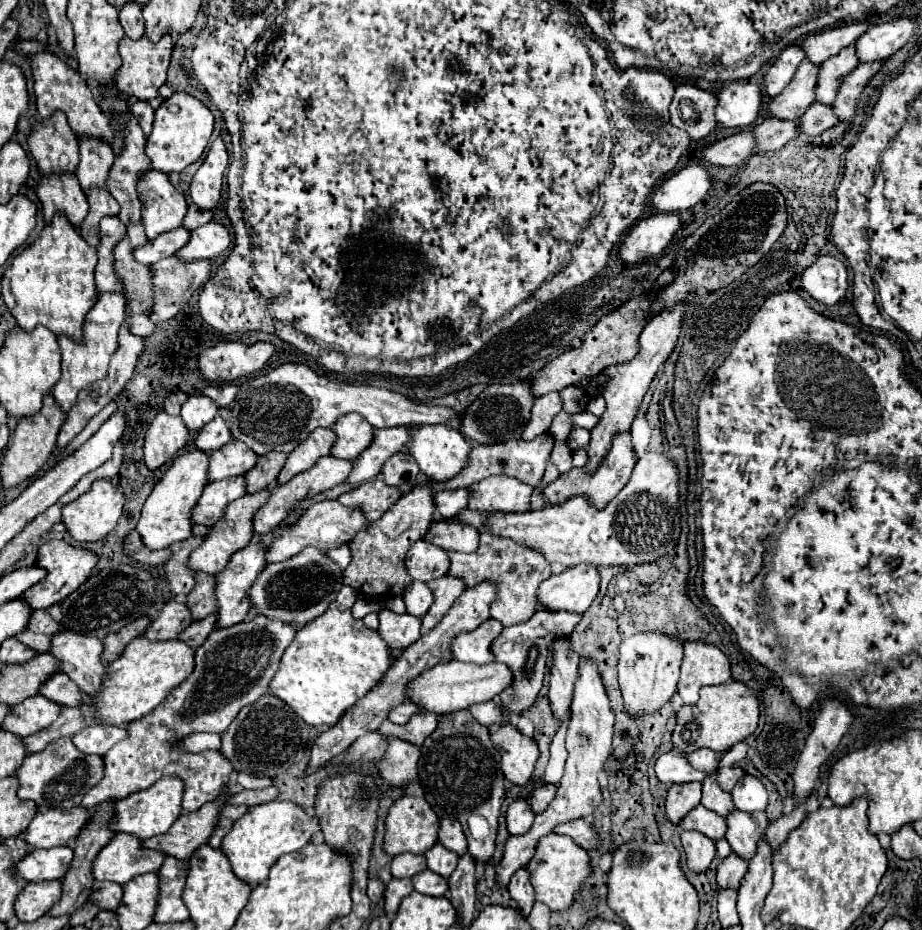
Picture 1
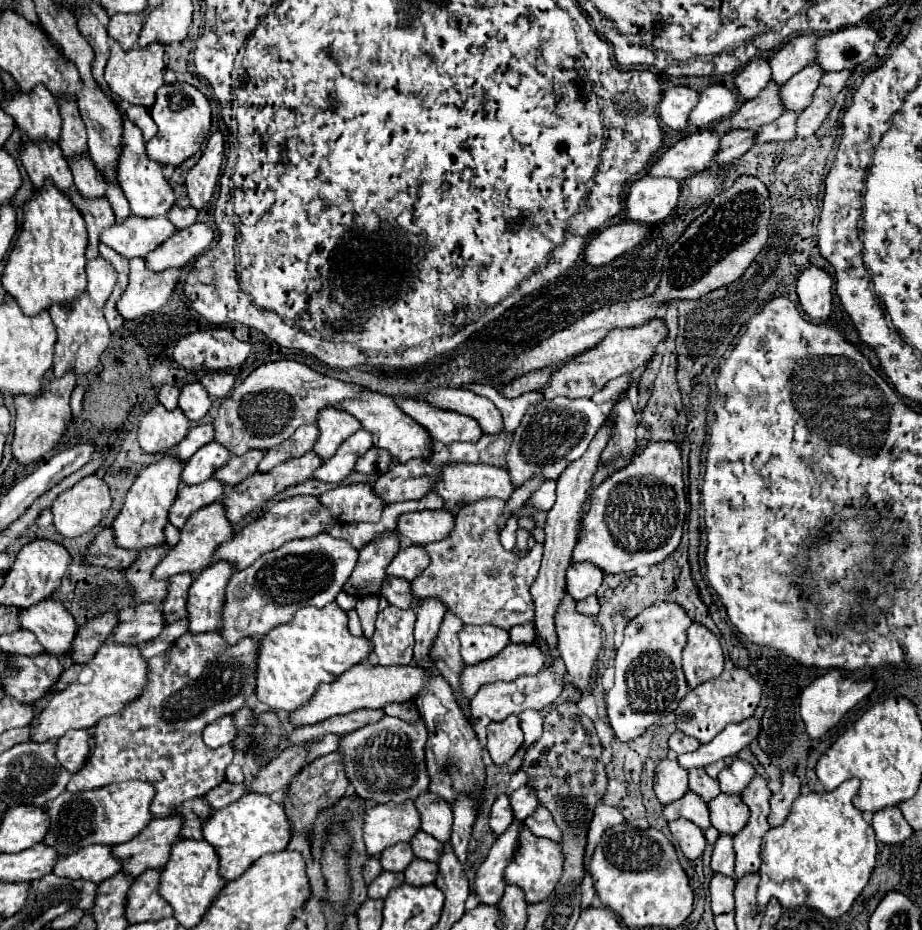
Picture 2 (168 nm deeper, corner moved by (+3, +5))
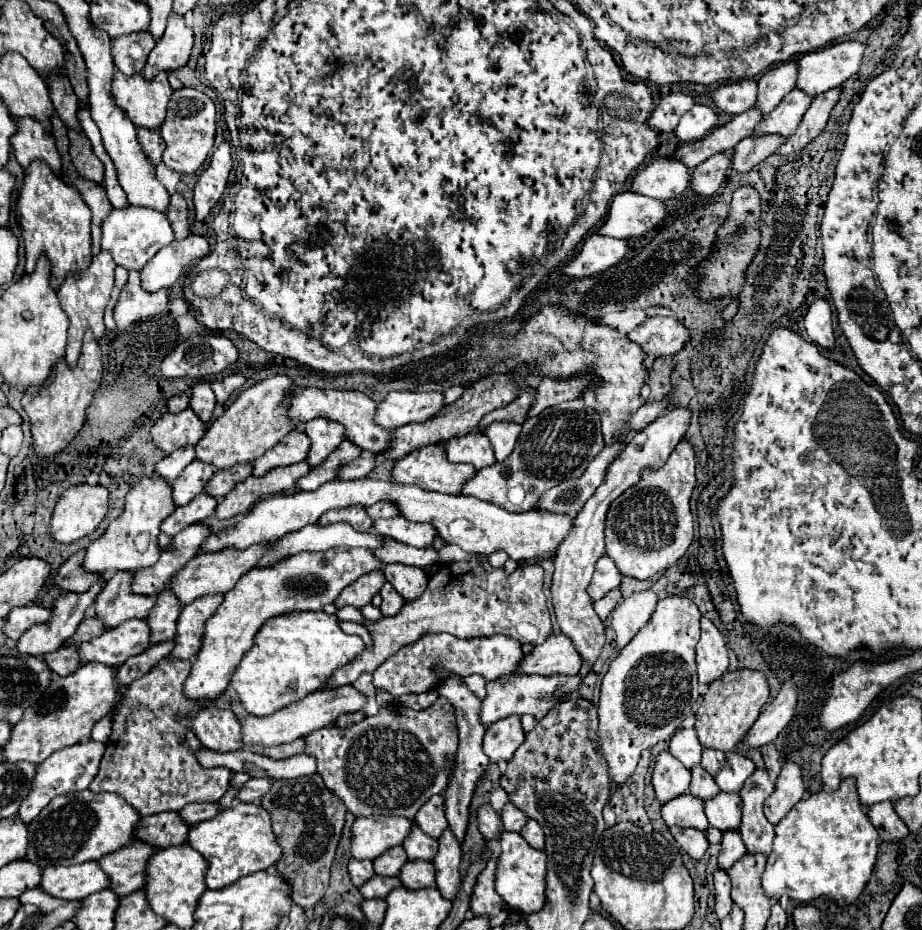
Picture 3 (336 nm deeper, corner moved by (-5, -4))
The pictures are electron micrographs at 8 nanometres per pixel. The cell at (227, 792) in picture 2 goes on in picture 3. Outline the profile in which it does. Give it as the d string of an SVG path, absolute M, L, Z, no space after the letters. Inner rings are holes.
M189 803L187 807L183 807L179 813L179 817L187 819L187 823L195 825L195 823L201 823L201 821L207 821L211 817L215 817L219 813L219 805L217 803Z

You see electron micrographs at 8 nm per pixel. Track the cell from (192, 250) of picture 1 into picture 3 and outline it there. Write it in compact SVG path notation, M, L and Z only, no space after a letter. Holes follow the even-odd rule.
M189 235L181 241L171 241L141 269L141 287L149 293L171 287L179 279L181 269L193 261L199 261L207 253L209 243L201 235Z

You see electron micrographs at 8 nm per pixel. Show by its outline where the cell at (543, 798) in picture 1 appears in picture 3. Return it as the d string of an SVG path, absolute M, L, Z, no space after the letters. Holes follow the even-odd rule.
M507 803L503 807L503 811L499 813L499 817L501 817L501 823L503 823L503 829L505 831L521 831L523 825L527 823L527 815L523 811L519 811L511 803Z

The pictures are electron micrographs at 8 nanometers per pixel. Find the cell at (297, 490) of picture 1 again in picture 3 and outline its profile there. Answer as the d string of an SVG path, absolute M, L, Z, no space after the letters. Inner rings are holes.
M303 461L291 467L275 467L263 477L247 477L243 483L237 483L237 487L233 487L233 491L229 491L223 499L219 499L219 507L215 509L217 519L243 515L259 501L259 497L263 499L293 489L297 485L297 479L307 475L307 471L309 465Z

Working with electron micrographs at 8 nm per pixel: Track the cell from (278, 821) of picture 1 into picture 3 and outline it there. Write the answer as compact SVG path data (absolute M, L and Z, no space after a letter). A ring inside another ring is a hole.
M237 803L229 809L223 809L215 819L191 825L187 843L209 863L205 875L205 883L209 889L227 887L245 875L271 867L281 857L281 847L275 843L275 835L271 831L269 813L253 803Z

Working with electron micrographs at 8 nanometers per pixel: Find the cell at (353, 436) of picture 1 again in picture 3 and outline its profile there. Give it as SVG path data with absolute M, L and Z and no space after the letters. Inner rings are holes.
M313 419L309 423L303 425L305 435L309 435L311 439L311 451L307 453L307 463L311 467L317 467L319 463L323 463L323 459L335 451L335 447L345 439L345 429L335 423L335 421L327 421L327 419Z

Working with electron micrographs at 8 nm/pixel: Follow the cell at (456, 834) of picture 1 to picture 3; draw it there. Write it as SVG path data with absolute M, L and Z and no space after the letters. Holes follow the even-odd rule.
M435 795L431 797L419 811L417 811L417 817L415 817L417 825L431 837L439 837L449 825L447 825L447 819L445 819L445 811L443 811L443 797L441 795Z

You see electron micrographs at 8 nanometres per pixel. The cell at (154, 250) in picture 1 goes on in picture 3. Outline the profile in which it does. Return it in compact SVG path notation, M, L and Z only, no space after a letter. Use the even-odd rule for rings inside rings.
M129 205L125 209L113 209L107 219L101 223L103 241L101 247L113 255L115 265L125 267L127 271L141 271L145 263L165 245L173 241L173 231L167 217L161 211Z

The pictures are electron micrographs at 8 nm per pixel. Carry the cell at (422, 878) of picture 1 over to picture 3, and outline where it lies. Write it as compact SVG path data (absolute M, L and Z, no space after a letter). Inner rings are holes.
M407 861L399 873L403 887L423 889L435 885L435 867L431 861Z

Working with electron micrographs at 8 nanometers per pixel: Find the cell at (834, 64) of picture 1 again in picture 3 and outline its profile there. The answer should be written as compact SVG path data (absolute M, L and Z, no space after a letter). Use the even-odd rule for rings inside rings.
M793 89L789 91L783 101L779 103L779 107L775 107L771 113L767 113L767 119L763 119L763 123L759 123L759 131L755 131L755 135L751 137L759 137L759 135L793 135L795 127L799 125L803 111L807 111L807 105L811 103L811 97L807 97L803 91Z

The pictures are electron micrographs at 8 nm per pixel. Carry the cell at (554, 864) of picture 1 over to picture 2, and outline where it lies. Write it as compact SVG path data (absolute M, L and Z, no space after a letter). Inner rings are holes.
M523 830L519 834L519 848L511 860L511 864L505 868L505 882L517 884L525 892L525 900L529 904L543 902L547 896L555 892L555 886L559 882L559 876L563 876L563 850L559 842L553 842L549 838L539 838L531 834L531 830Z

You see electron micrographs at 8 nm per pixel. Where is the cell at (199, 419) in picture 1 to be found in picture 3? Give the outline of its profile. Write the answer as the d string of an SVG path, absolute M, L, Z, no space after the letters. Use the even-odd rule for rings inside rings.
M207 381L197 383L193 387L193 391L191 391L191 409L199 415L199 419L203 423L209 423L215 405L217 405L217 401L215 401L215 395L213 395L211 385Z

